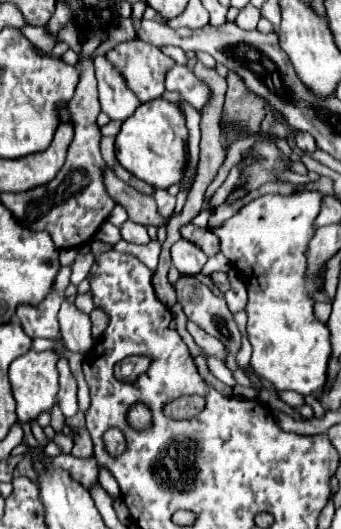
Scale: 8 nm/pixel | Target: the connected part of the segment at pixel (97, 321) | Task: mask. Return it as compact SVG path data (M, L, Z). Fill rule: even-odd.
M93 310L89 314L89 318L91 318L91 326L93 326L91 328L91 336L93 336L93 340L99 340L103 330L107 328L107 316L105 316L103 310Z

